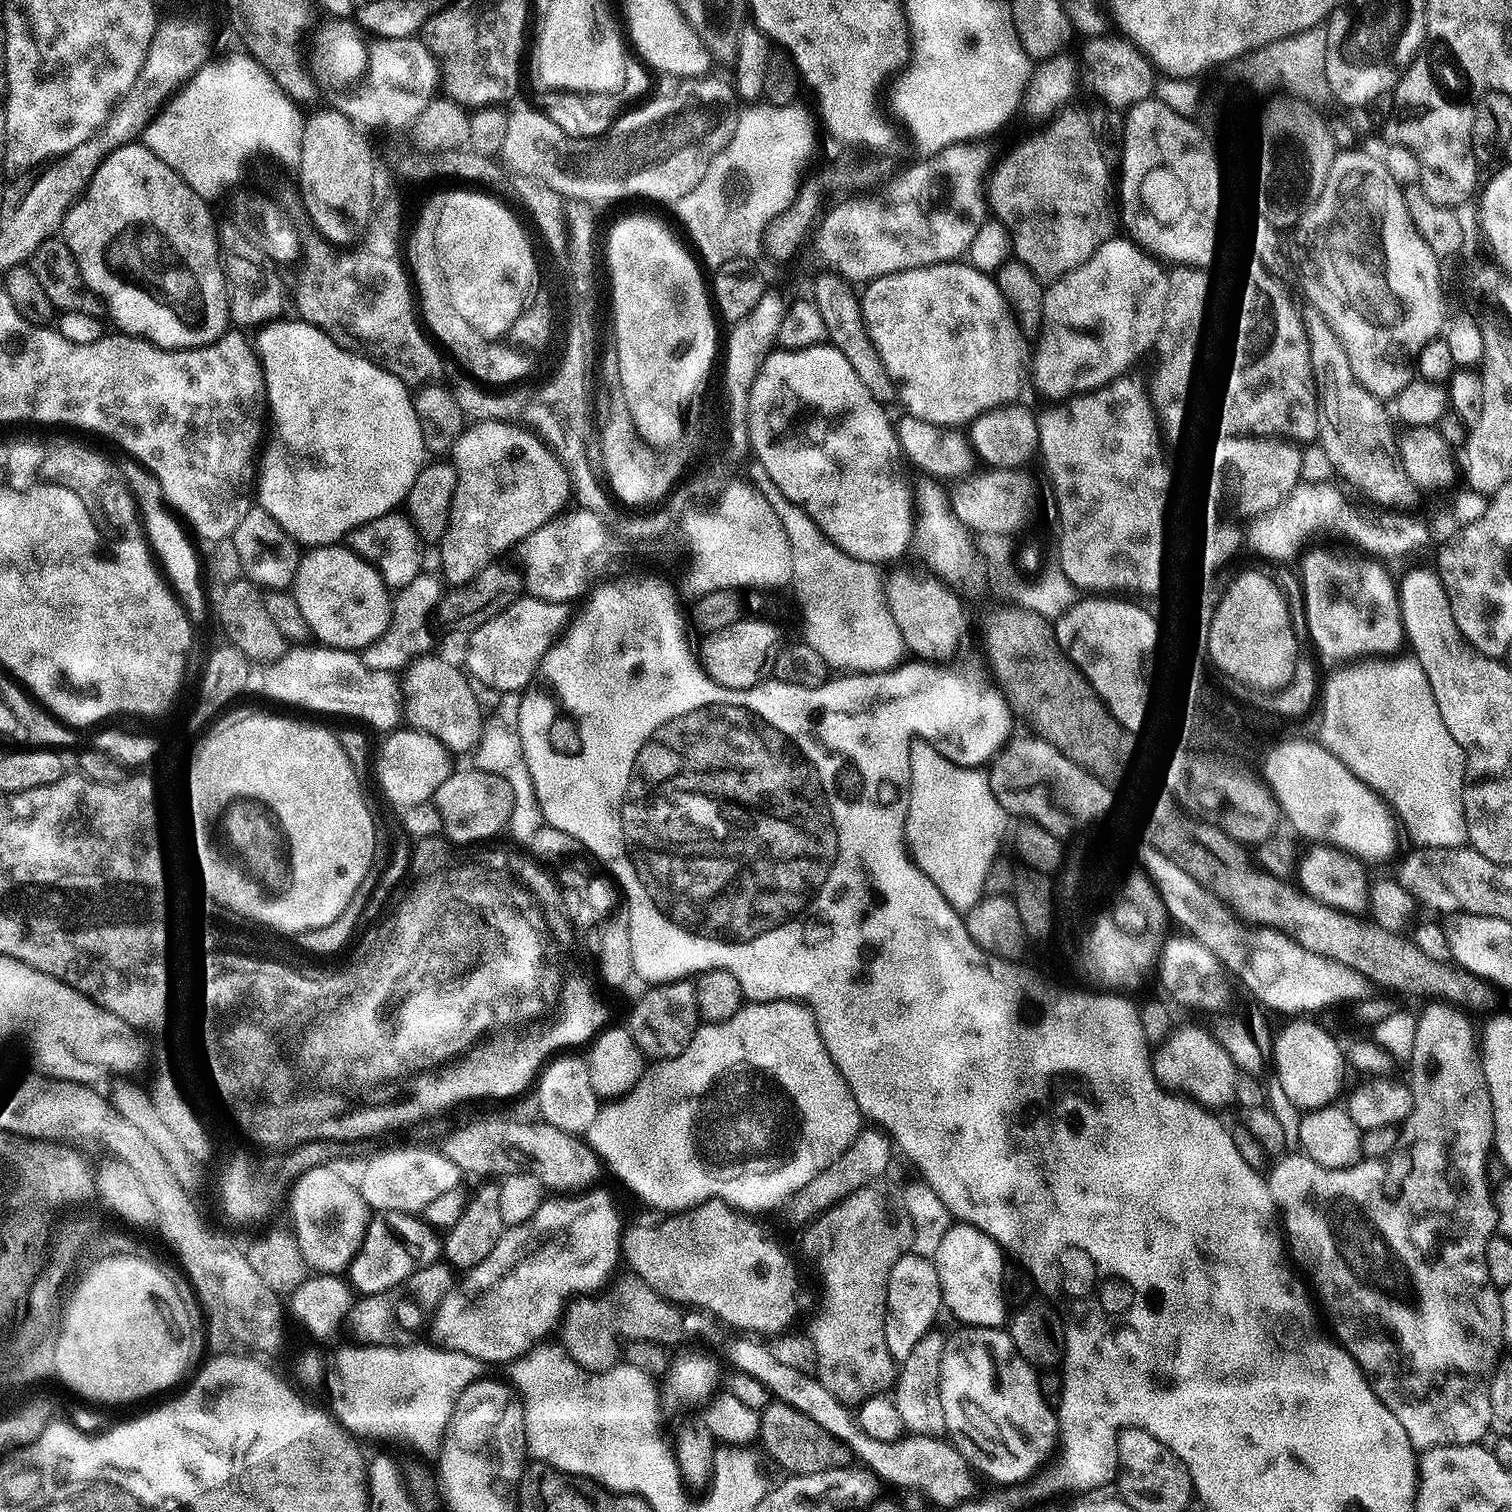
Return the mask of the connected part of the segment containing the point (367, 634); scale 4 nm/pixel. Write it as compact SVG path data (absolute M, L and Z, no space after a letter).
M339 543L312 546L300 557L300 565L291 586L291 594L302 610L302 618L306 618L306 626L313 637L317 636L321 645L330 648L346 648L363 650L373 644L386 630L392 617L393 593L376 565L369 564L347 546Z

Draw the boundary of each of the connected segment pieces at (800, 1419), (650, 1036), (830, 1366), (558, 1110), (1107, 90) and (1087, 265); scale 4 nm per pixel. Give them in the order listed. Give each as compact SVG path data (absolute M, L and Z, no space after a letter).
M770 1402L760 1412L759 1443L764 1443L768 1456L776 1464L785 1468L785 1473L793 1476L818 1474L826 1470L843 1468L849 1463L850 1453L840 1441L826 1434L806 1414L779 1402Z
M691 979L669 980L667 983L649 987L648 992L640 996L640 1001L632 1008L632 1017L626 1024L627 1031L632 1033L636 1047L645 1057L653 1061L669 1060L686 1046L690 1046L690 1038L694 1038L697 1028L702 1021L698 1010L696 986Z
M884 1183L867 1184L858 1190L854 1190L854 1194L842 1198L833 1208L827 1208L821 1216L817 1216L806 1228L806 1231L808 1231L808 1248L816 1255L816 1260L820 1263L820 1274L824 1278L824 1309L820 1312L820 1321L817 1322L813 1332L810 1333L812 1345L816 1347L815 1375L818 1377L820 1384L826 1386L826 1390L830 1390L830 1394L834 1394L834 1398L838 1398L843 1404L849 1406L859 1406L864 1401L872 1399L875 1396L885 1395L895 1385L898 1375L897 1363L892 1359L890 1350L886 1350L884 1316L888 1313L888 1283L890 1282L890 1272L894 1270L894 1264L900 1258L905 1256L907 1252L912 1251L914 1226L910 1222L910 1214L906 1214L903 1195L897 1189L895 1192L890 1185Z
M568 1054L557 1055L544 1064L534 1084L536 1104L540 1107L541 1118L544 1119L541 1121L547 1127L569 1134L584 1134L596 1121L596 1116L602 1107L602 1100L597 1096L596 1088L590 1082L587 1059L583 1055L566 1055Z
M1120 34L1115 35L1085 39L1084 49L1078 52L1078 60L1082 65L1083 79L1086 84L1088 80L1089 86L1096 91L1097 98L1105 100L1112 108L1128 110L1139 106L1155 93L1158 72L1152 61L1139 48L1135 48L1131 40Z
M1131 239L1106 241L1086 262L1064 276L1058 276L1045 287L1040 331L1035 337L1036 353L1030 356L1030 380L1048 398L1079 396L1123 375L1132 360L1132 343L1136 340L1136 315L1140 312L1140 295L1148 288L1148 275L1157 261Z

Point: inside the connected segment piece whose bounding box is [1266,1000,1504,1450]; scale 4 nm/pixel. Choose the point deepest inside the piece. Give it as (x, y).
(1395, 1248)

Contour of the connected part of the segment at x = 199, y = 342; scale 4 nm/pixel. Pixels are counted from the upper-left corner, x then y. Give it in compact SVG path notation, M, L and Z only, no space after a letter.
M133 142L124 144L101 162L94 178L90 178L88 189L83 196L68 209L64 216L64 227L62 229L62 239L64 245L74 254L76 268L80 272L80 277L84 280L84 285L92 293L100 297L106 312L112 315L113 320L120 328L121 333L130 336L139 336L149 340L151 344L158 345L159 348L201 348L207 344L215 342L222 333L229 331L230 317L228 314L228 283L224 277L224 267L220 264L220 241L218 239L218 220L212 217L209 201L204 200L158 154L154 154L145 146L143 142Z

